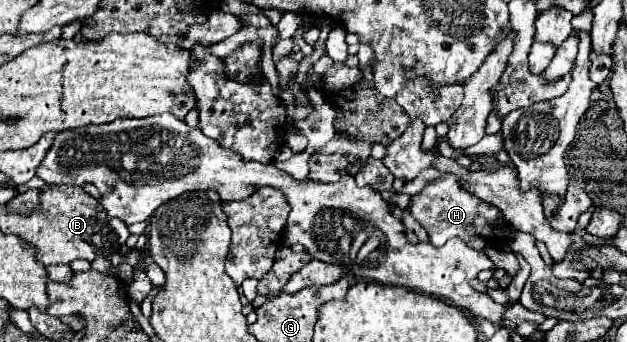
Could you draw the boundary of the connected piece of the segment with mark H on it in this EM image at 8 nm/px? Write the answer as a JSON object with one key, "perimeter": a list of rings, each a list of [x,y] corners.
{"perimeter":[[[454,175],[438,177],[428,183],[418,195],[412,195],[410,213],[428,231],[428,239],[434,243],[434,247],[442,247],[448,239],[460,237],[464,243],[478,251],[482,251],[488,243],[494,243],[492,225],[500,217],[500,211],[494,205],[484,203],[466,189],[462,189]]]}

